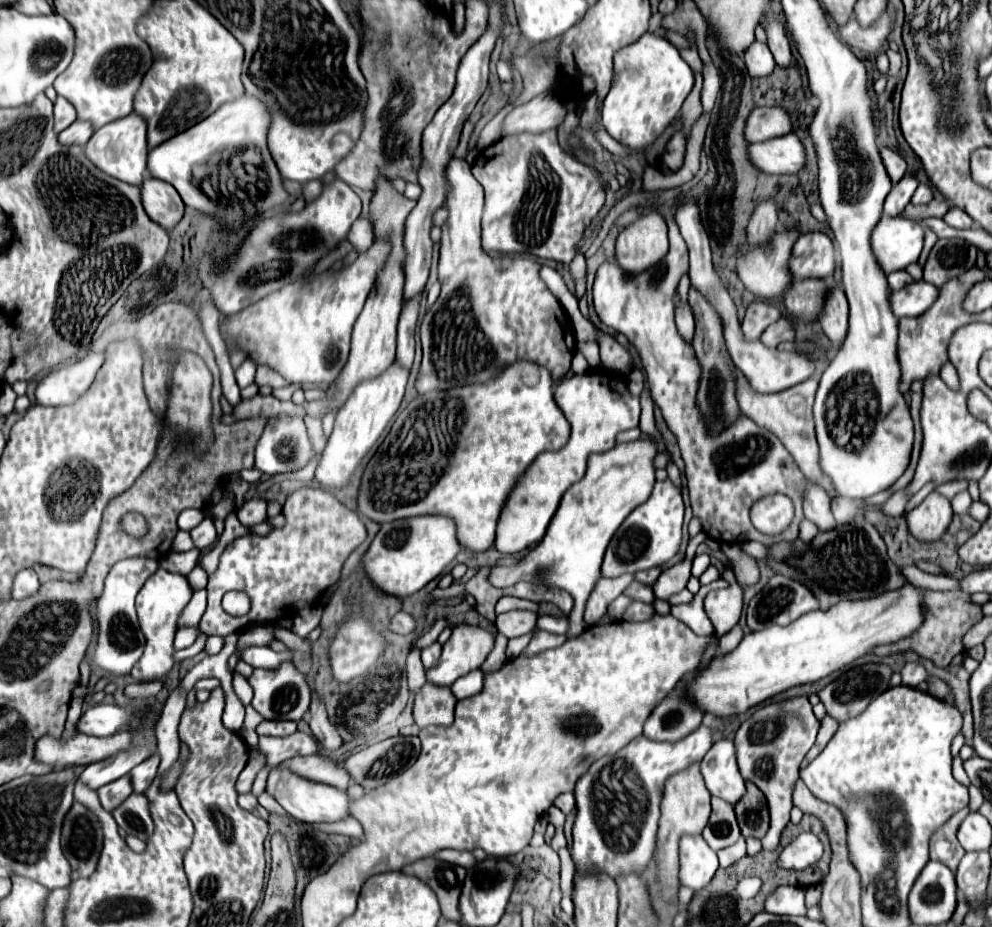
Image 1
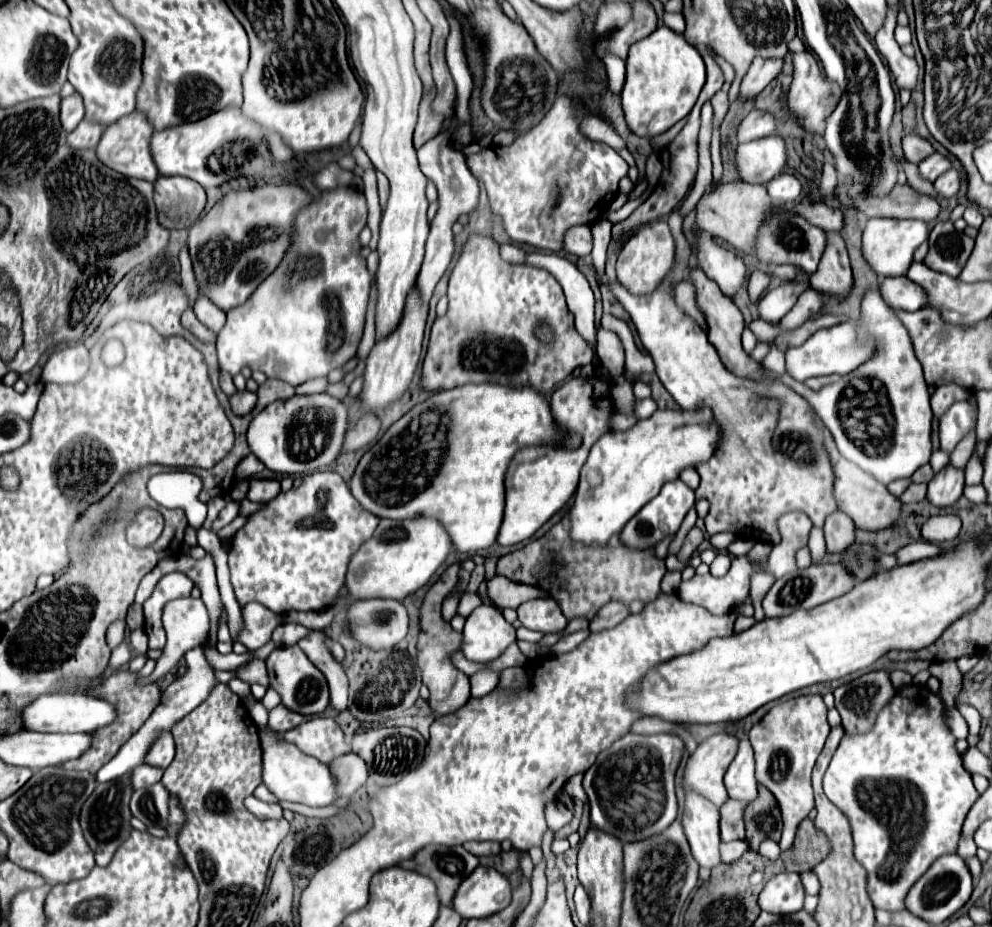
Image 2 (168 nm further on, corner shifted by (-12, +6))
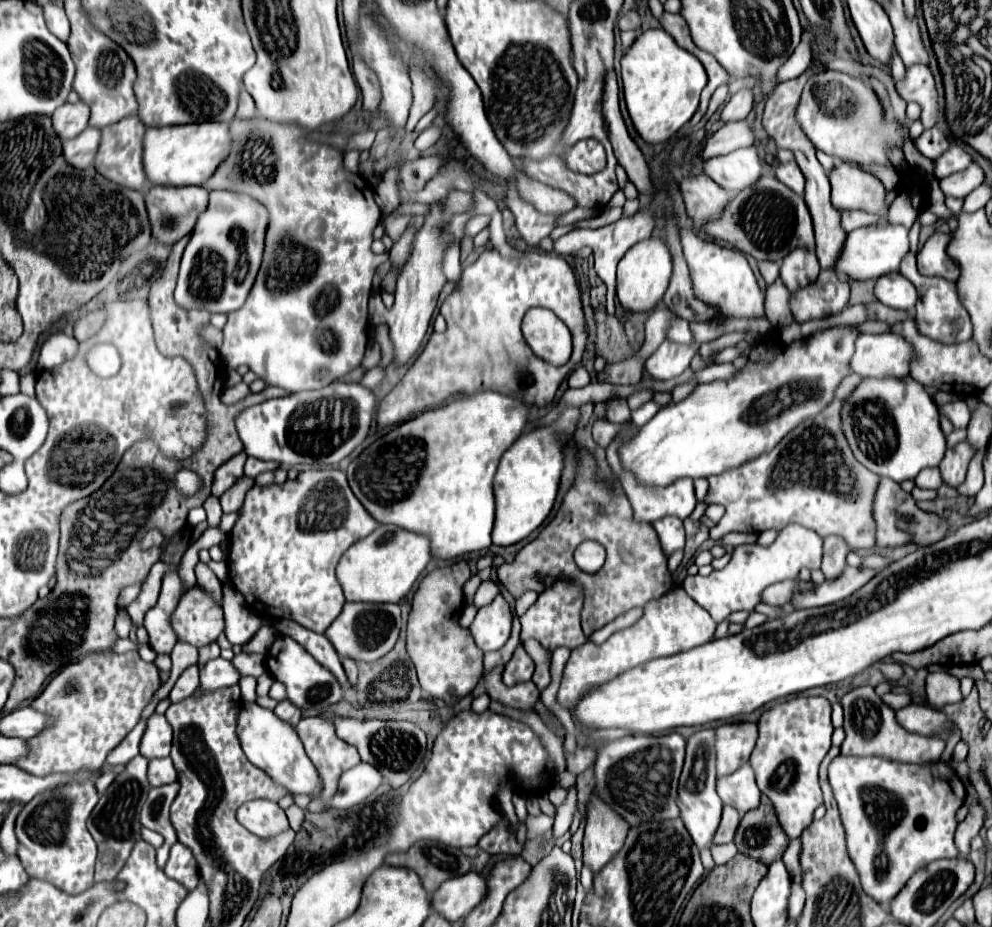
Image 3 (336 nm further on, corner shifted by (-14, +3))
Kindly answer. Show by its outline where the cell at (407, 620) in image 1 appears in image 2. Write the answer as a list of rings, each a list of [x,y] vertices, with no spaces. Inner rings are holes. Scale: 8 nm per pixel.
[[[395,599],[355,601],[349,607],[347,619],[353,637],[371,649],[393,647],[405,639],[409,627],[407,609]]]

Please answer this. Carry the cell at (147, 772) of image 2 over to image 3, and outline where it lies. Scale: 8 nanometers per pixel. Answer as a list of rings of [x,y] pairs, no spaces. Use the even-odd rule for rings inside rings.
[[[155,758],[149,760],[149,784],[151,786],[163,786],[177,780],[177,770],[171,762],[171,758]]]

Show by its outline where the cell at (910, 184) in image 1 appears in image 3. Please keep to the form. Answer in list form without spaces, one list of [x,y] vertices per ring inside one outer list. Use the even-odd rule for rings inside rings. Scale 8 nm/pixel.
[[[951,146],[951,150],[947,150],[943,156],[939,156],[935,160],[935,176],[941,180],[953,172],[965,170],[971,164],[971,154],[963,148],[963,146]]]

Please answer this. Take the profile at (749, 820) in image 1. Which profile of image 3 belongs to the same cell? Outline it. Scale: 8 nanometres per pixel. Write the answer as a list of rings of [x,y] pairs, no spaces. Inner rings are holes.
[[[761,796],[761,804],[741,818],[733,842],[741,854],[767,866],[783,856],[789,836],[779,826],[767,796]]]

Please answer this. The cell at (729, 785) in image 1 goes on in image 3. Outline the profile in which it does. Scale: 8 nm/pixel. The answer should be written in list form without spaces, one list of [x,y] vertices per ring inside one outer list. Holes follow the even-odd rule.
[[[749,762],[745,766],[741,766],[737,772],[719,778],[717,792],[723,800],[723,804],[733,806],[735,810],[739,810],[739,814],[745,814],[745,812],[757,808],[759,798],[761,798],[761,792],[755,784],[755,774],[753,774]]]

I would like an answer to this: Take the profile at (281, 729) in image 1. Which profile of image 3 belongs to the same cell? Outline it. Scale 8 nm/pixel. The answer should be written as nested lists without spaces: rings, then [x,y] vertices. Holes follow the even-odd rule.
[[[283,700],[283,702],[279,702],[277,706],[275,706],[275,710],[273,710],[281,720],[285,720],[285,722],[289,722],[291,726],[297,726],[297,722],[301,720],[301,710],[297,708],[297,706],[293,706],[289,700]]]

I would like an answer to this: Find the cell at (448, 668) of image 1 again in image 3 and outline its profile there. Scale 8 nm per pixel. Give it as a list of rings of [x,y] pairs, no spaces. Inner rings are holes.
[[[497,594],[497,598],[491,604],[479,608],[471,624],[471,632],[477,646],[483,652],[489,652],[489,650],[499,650],[509,640],[511,624],[513,624],[511,608],[507,600],[501,594]]]

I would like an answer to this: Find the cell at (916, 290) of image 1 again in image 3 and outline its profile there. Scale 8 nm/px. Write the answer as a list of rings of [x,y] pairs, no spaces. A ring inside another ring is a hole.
[[[891,272],[875,282],[875,298],[889,308],[913,310],[917,290],[911,282],[907,282],[907,278],[903,278],[901,272]]]

